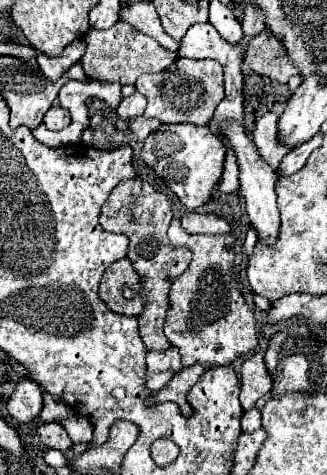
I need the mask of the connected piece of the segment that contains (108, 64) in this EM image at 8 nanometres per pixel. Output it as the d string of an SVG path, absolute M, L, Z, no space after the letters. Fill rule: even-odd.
M122 21L114 23L110 29L104 29L104 31L90 29L84 39L88 43L88 49L80 63L92 79L100 79L100 81L118 81L122 85L134 85L134 81L140 75L160 73L176 61L174 51L162 49L158 41L146 37L144 33L136 31L132 25L126 25Z

